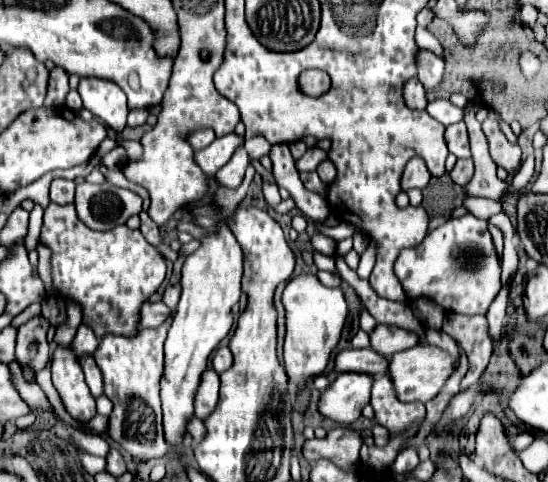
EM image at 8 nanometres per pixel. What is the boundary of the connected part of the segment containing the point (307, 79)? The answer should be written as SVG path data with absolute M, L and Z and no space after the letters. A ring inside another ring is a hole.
M320 69L302 71L298 77L298 83L300 83L300 91L310 97L318 97L330 89L330 77Z

